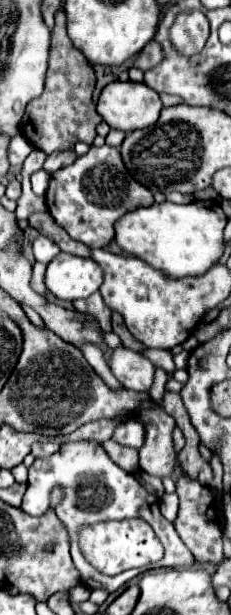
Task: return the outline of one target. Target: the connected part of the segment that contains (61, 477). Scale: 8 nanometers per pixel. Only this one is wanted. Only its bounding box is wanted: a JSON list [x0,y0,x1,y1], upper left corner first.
[21,440,195,592]

